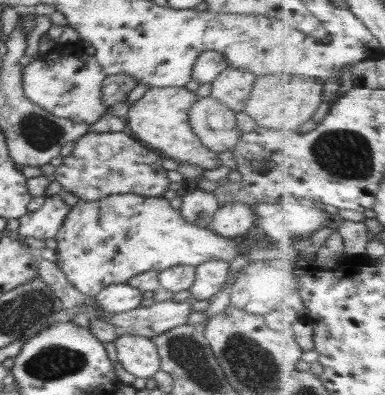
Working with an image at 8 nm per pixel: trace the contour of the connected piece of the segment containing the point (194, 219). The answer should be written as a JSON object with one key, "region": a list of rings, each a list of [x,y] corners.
{"region":[[[200,187],[185,189],[180,195],[183,201],[180,207],[182,217],[188,223],[206,228],[219,208],[216,196]]]}

